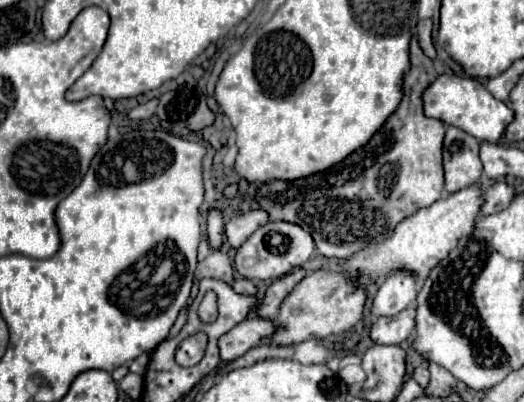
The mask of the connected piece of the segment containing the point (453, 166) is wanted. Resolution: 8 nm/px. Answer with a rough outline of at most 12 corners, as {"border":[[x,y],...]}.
{"border":[[448,127],[444,137],[446,191],[482,175],[480,141]]}

